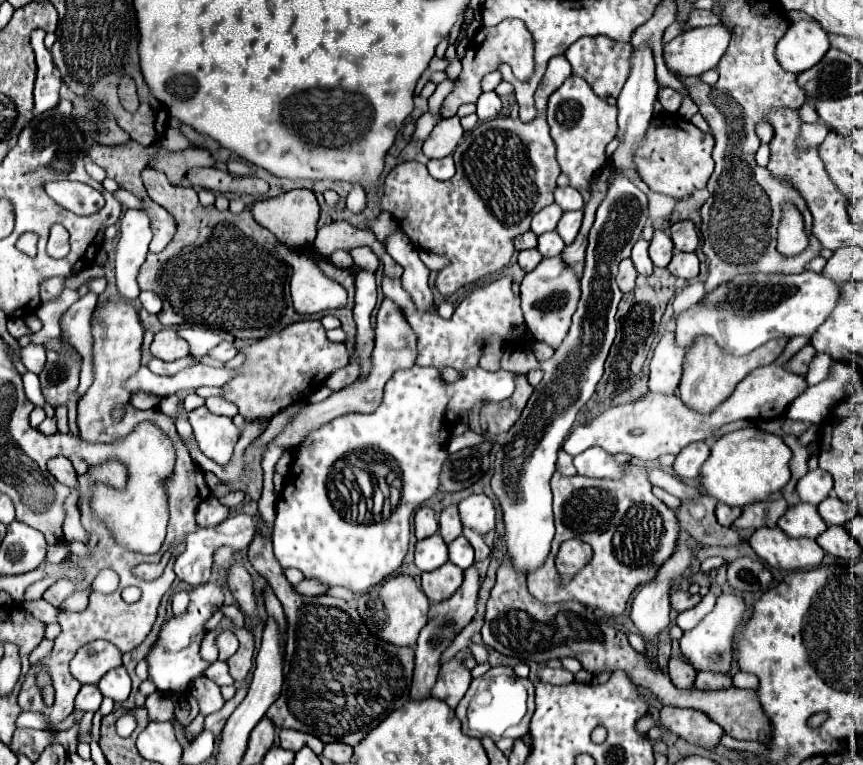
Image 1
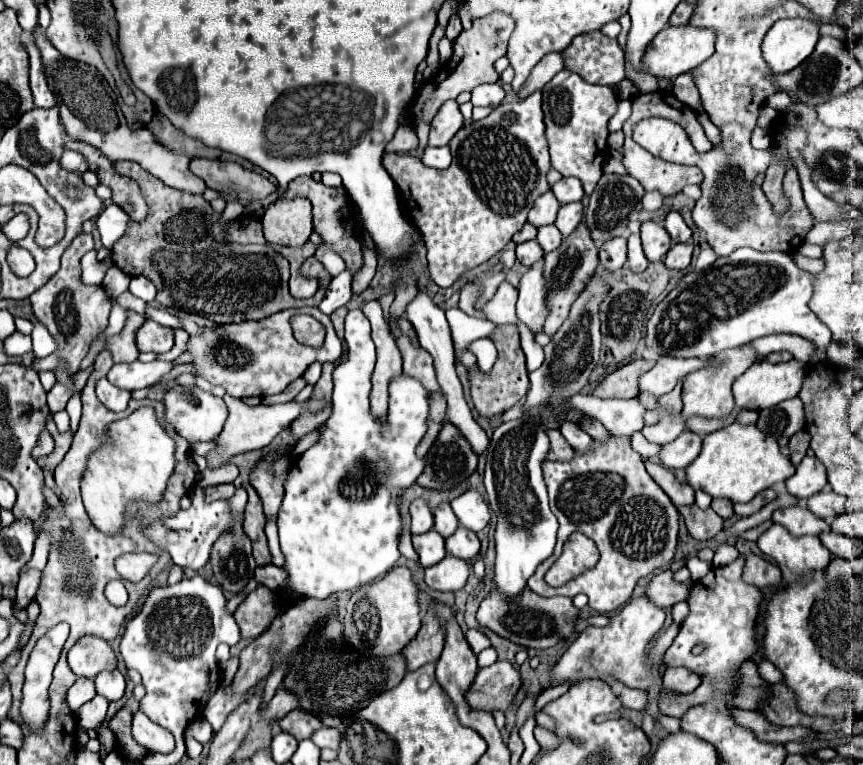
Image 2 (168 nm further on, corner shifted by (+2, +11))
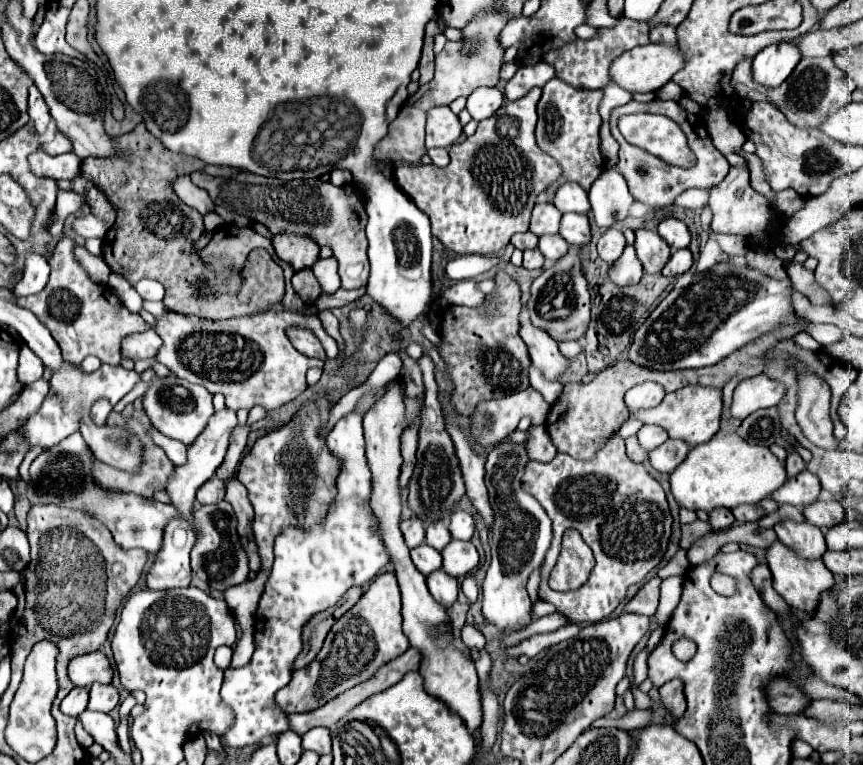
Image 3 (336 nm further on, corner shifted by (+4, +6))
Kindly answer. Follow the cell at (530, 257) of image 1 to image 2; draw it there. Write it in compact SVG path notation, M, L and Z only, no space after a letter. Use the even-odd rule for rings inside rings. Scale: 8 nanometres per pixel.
M536 240L532 242L522 242L516 246L516 256L518 256L518 262L524 264L524 266L532 266L534 262L538 262L542 256L544 256L544 250L540 248L540 244Z

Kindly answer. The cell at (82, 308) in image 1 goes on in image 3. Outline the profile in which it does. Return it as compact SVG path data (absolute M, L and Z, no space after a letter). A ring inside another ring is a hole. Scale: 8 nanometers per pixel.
M72 433L68 435L64 441L60 441L56 447L52 447L48 453L42 453L40 457L34 459L32 467L30 467L30 475L32 481L28 483L28 499L32 503L60 503L64 501L64 505L68 507L78 507L78 509L88 509L88 513L96 513L96 517L100 517L100 521L104 521L104 525L108 525L108 529L114 535L114 541L122 547L122 549L146 549L148 553L158 553L162 549L162 541L164 541L164 529L168 525L168 521L172 519L180 519L180 511L176 511L172 505L164 505L160 501L154 499L144 499L138 497L134 493L104 493L100 489L96 489L96 485L92 485L92 477L88 477L88 469L90 469L92 457L88 451L88 445L84 443L80 433Z

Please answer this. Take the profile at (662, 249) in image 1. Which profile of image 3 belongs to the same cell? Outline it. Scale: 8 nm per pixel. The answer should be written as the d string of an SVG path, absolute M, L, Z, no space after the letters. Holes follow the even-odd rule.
M638 229L636 231L636 255L642 261L644 273L658 273L662 271L662 267L668 263L672 249L668 247L668 243L656 233L656 231L648 231L648 229Z

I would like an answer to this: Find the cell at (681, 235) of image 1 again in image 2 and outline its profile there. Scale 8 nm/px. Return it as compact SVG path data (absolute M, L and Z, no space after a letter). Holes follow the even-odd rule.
M670 212L666 216L666 222L664 222L664 228L668 230L670 238L674 244L678 242L688 242L692 238L692 230L688 228L688 224L684 222L684 218L680 216L680 212Z

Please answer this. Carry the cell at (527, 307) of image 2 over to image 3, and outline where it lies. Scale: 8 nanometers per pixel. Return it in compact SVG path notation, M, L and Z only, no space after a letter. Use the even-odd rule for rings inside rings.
M526 299L522 301L522 313L520 313L520 337L528 347L532 363L544 373L548 381L556 381L568 367L568 359L558 351L556 341L542 329L534 327L528 317Z

